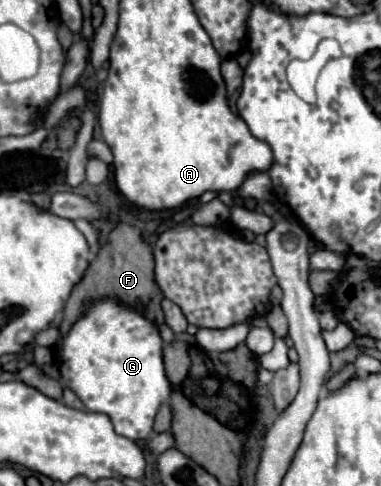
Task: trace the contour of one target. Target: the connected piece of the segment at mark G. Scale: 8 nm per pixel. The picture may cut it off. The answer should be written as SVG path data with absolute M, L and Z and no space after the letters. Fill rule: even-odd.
M95 301L61 343L61 381L87 407L111 419L115 433L139 441L153 435L153 419L171 395L157 327L119 301Z

